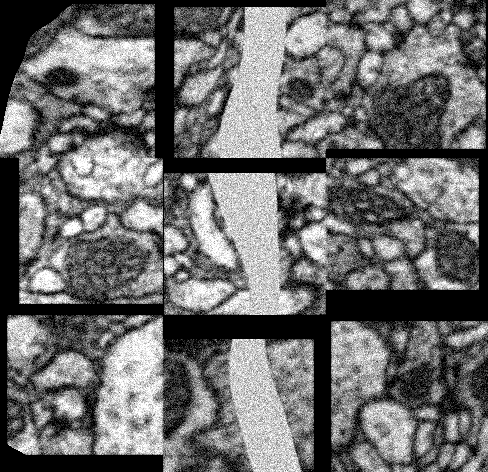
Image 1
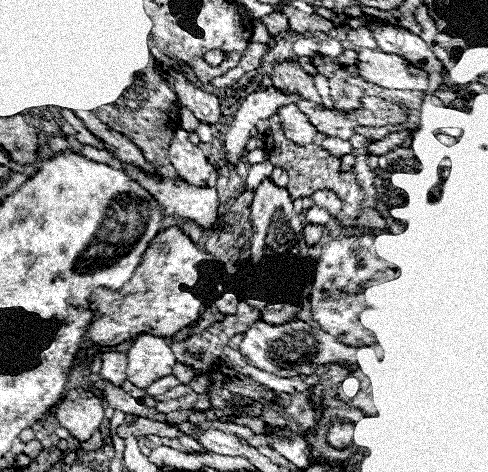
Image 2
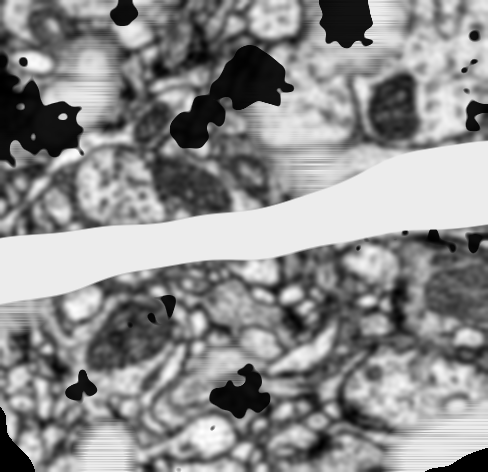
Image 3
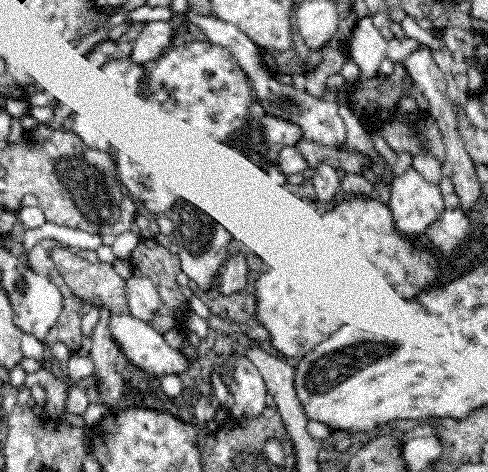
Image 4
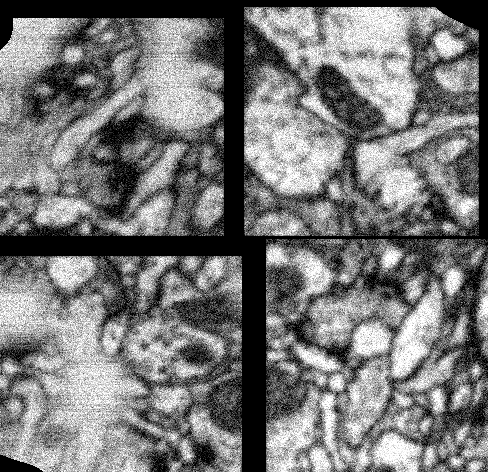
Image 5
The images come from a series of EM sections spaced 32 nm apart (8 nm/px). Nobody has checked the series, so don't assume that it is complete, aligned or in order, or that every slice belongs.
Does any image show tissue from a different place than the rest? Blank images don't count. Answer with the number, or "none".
none

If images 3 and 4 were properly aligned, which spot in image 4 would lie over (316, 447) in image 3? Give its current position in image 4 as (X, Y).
(50, 417)

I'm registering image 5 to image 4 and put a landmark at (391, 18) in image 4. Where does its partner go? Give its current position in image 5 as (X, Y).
(21, 199)

